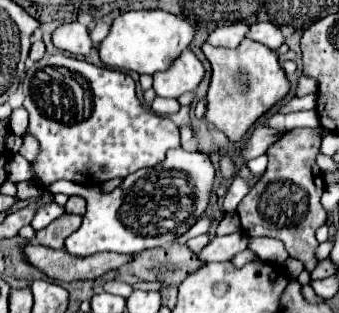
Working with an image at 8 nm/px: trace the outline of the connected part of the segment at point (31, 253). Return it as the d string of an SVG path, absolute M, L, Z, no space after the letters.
M25 244L21 246L25 260L47 274L51 280L57 282L73 282L73 280L97 280L105 272L119 268L121 264L129 262L131 256L101 252L95 256L71 256L67 250L53 250L39 244Z

